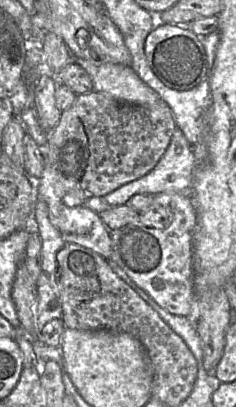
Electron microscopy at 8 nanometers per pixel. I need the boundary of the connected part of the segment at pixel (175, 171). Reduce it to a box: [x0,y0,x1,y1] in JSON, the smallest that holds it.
[102,127,194,206]

